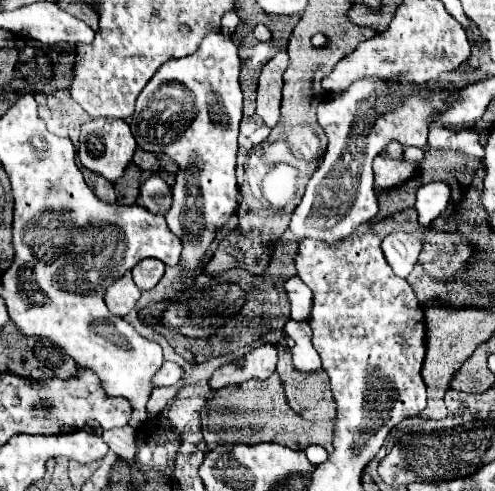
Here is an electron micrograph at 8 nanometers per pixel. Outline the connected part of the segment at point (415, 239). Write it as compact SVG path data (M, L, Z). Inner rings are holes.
M393 233L384 238L381 248L391 269L399 277L407 277L417 263L423 244L421 235L407 235L407 233Z

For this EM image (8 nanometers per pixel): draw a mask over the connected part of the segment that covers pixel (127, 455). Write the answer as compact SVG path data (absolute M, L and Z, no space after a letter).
M125 425L111 431L103 431L103 441L109 445L113 453L117 453L127 465L135 465L137 457L137 441L135 441L135 429Z

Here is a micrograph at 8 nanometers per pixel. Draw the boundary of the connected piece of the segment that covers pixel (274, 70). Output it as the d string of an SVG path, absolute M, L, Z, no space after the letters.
M279 51L271 61L267 61L259 75L257 87L257 109L255 113L265 121L265 125L275 127L279 121L281 107L281 89L283 89L283 73L289 65L287 51Z

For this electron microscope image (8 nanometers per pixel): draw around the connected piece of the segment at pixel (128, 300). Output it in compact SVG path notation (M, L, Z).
M125 273L123 279L115 281L115 283L107 289L107 293L105 293L105 303L107 303L107 307L109 307L109 311L111 311L113 315L125 317L125 315L135 307L135 303L139 301L139 297L141 297L141 291L139 291L137 285L133 283L131 275Z

